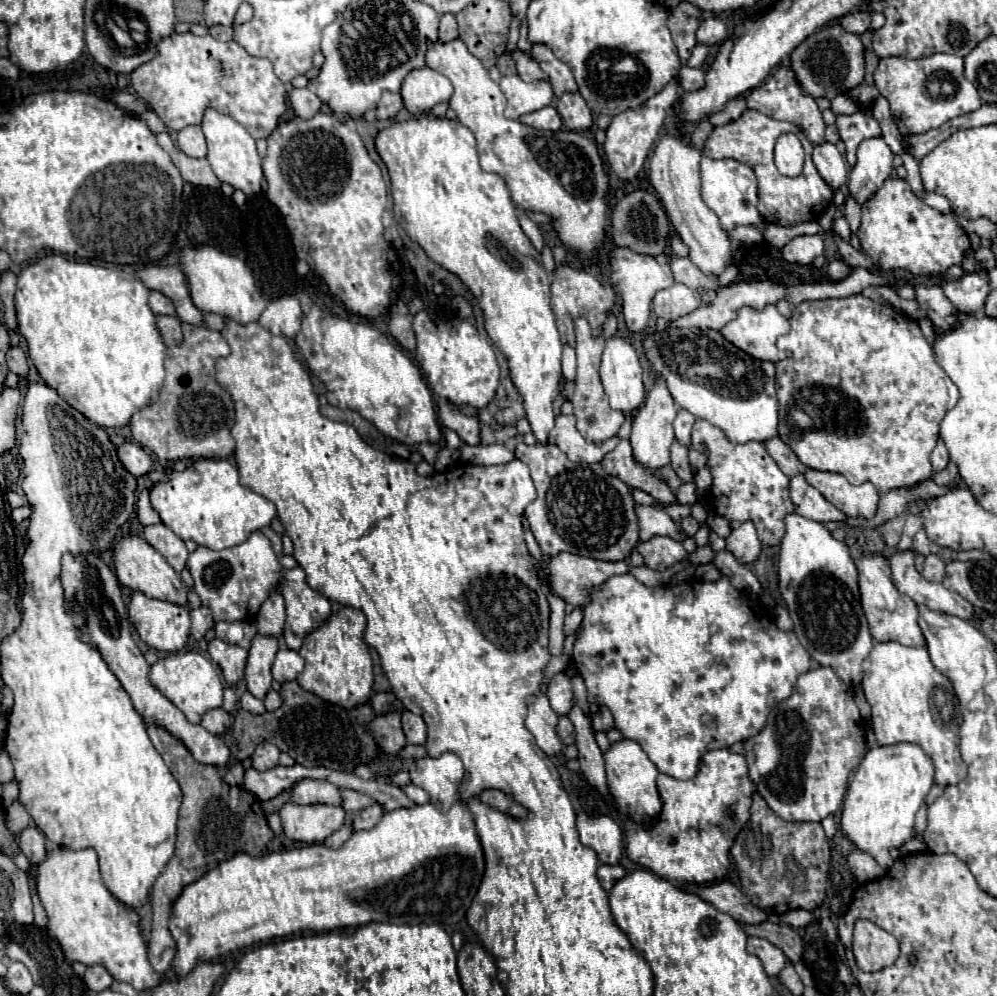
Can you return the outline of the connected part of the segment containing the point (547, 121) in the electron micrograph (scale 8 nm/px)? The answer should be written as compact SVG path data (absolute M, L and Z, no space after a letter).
M547 105L539 111L527 113L519 121L533 127L533 129L547 129L547 131L559 131L561 129L561 117L553 105Z

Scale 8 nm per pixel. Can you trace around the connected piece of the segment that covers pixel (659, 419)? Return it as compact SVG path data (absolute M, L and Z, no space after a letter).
M657 379L653 389L647 393L647 399L639 413L633 419L633 431L631 431L631 447L633 447L633 459L643 465L649 471L661 469L669 465L669 447L675 439L673 435L673 419L677 415L677 407L673 403L673 397L669 395L669 389L665 387L663 379Z

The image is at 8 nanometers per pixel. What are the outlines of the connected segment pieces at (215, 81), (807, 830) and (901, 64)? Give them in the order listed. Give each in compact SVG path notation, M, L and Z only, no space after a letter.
M173 33L169 39L163 39L157 45L157 51L159 51L159 55L155 59L137 67L131 73L131 87L165 121L167 129L181 131L187 125L201 125L205 109L211 107L223 115L233 117L255 139L261 139L261 137L269 137L269 133L277 127L279 117L287 109L285 87L283 87L281 79L273 73L273 65L269 63L269 59L259 59L259 57L249 55L235 41L223 43L211 35L197 37L193 33L181 33L181 35Z
M755 791L751 819L739 831L731 855L739 869L741 887L753 905L763 911L807 909L815 911L829 887L831 849L821 823L791 823L775 815L765 799Z
M929 55L925 59L889 57L881 59L875 71L879 93L889 101L895 125L903 135L919 135L933 127L941 127L951 117L967 115L981 107L977 89L963 75L963 59L959 55Z

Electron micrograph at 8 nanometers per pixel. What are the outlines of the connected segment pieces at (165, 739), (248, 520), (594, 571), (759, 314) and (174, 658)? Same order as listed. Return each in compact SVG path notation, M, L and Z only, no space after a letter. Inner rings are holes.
M151 727L147 729L149 739L153 747L159 751L171 773L175 775L177 783L183 791L183 803L179 809L179 821L177 821L177 843L175 843L175 857L179 861L169 861L161 875L157 877L153 889L151 889L151 903L153 903L153 927L151 927L151 939L149 939L149 961L153 967L171 977L171 961L175 955L175 939L169 935L167 919L171 911L171 903L179 897L181 889L199 877L203 877L209 869L217 867L221 861L231 859L235 853L245 851L249 855L261 855L265 845L273 839L273 831L267 825L267 819L261 811L261 801L253 793L245 791L243 787L229 787L219 777L217 767L203 765L193 759L189 749L169 735L165 729ZM211 811L211 825L203 825L203 817Z
M197 459L183 471L171 471L167 481L153 483L149 493L161 523L183 541L193 539L197 545L215 551L243 543L249 531L269 525L275 517L275 505L267 497L243 487L237 481L237 467L225 459Z
M559 553L555 557L545 557L545 567L551 571L551 581L547 585L573 607L585 607L587 603L591 603L591 597L589 597L591 589L601 587L613 575L627 573L631 565L627 561L597 561L597 559L581 557L573 553Z
M769 305L763 311L753 311L751 307L741 309L737 319L729 321L721 333L735 347L755 359L777 363L789 357L787 351L777 349L777 339L789 333L789 321L775 309L775 305Z
M187 651L187 653L173 653L167 655L165 659L157 661L151 667L151 683L187 717L189 723L197 725L201 721L201 717L215 707L221 707L223 703L223 685L221 679L217 675L217 671L213 669L211 661L205 659L203 655L195 653L195 651Z

